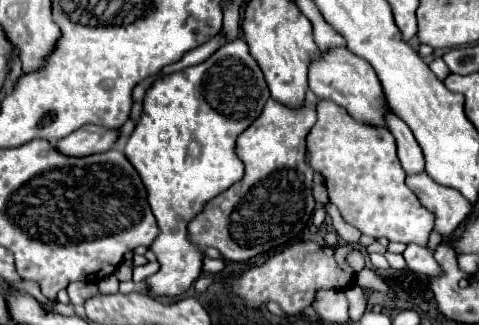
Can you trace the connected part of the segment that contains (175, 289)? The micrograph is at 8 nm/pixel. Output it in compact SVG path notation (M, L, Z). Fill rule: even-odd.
M241 38L223 44L203 64L159 78L147 90L143 100L143 114L131 138L127 140L123 152L129 158L129 162L137 168L149 192L149 204L161 230L151 244L151 250L157 254L161 268L157 274L147 278L155 296L171 296L171 298L179 296L199 278L203 268L203 252L197 244L189 240L187 224L195 218L195 214L199 214L205 208L209 200L213 200L215 196L219 196L221 192L225 192L237 180L243 178L243 162L235 154L235 140L261 114L267 98L269 98L269 88L265 84L263 72L257 66L257 62L249 56L247 44Z

